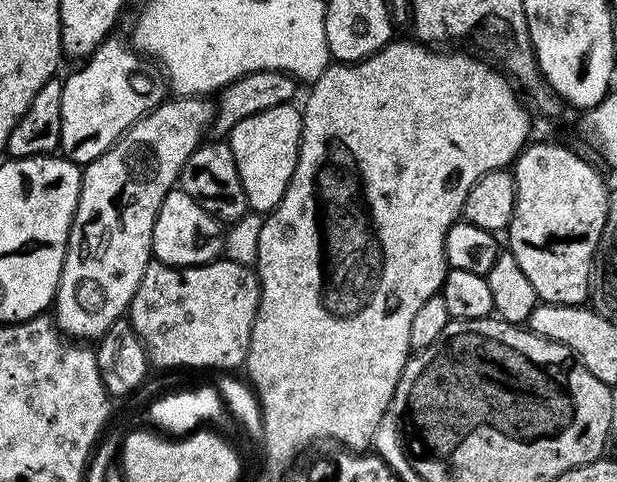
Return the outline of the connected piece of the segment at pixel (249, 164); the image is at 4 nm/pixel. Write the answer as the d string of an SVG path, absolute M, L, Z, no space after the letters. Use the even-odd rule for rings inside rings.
M291 103L279 104L253 116L237 120L231 125L226 143L232 147L234 162L238 166L240 181L253 213L267 214L279 204L288 189L296 169L296 156L300 153L300 133L304 131L304 118L299 107Z

